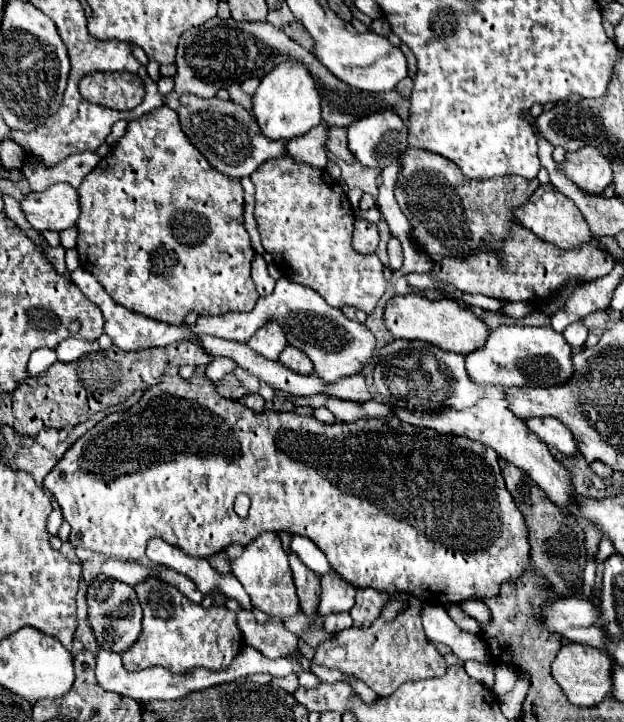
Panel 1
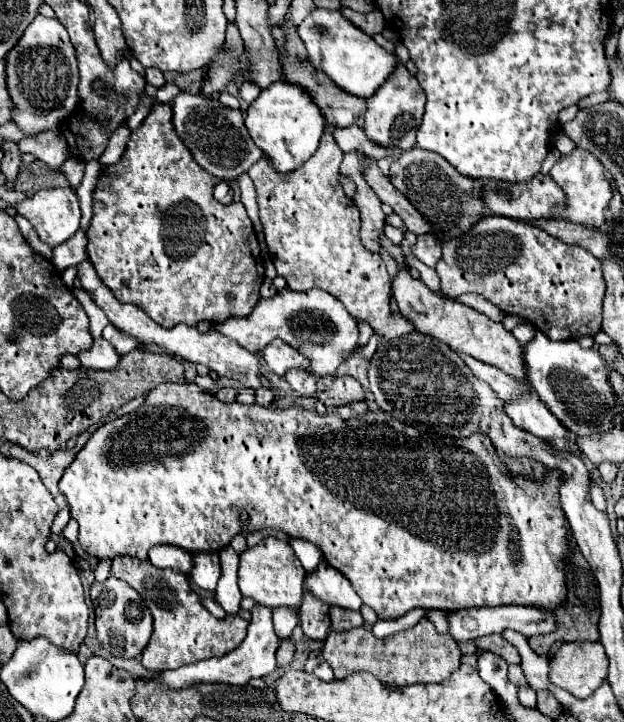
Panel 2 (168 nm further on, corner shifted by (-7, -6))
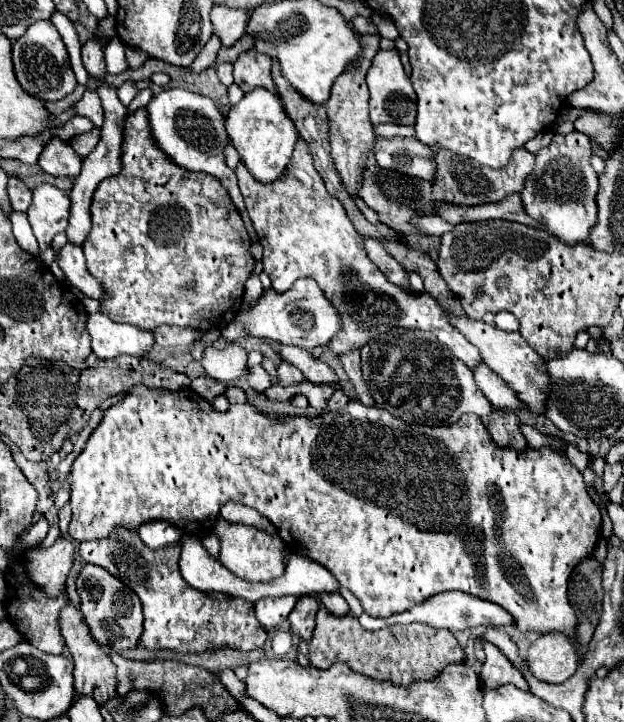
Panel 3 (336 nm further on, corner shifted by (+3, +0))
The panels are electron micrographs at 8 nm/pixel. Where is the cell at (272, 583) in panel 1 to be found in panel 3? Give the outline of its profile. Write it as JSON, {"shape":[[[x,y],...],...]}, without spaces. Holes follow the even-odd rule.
{"shape":[[[217,520],[215,534],[221,540],[221,554],[219,554],[221,564],[227,570],[231,570],[235,576],[239,576],[241,580],[269,582],[269,580],[279,578],[281,572],[285,570],[285,564],[283,564],[285,546],[283,546],[283,540],[277,534],[267,534],[265,530],[253,528],[253,526],[227,524],[223,520]]]}

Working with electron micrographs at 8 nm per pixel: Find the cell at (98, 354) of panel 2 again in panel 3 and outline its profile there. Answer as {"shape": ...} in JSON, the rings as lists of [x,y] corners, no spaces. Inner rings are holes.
{"shape":[[[89,314],[87,320],[87,332],[91,338],[91,352],[99,358],[115,358],[119,354],[131,354],[131,356],[143,356],[153,346],[153,334],[147,330],[141,330],[131,324],[117,324],[105,314]]]}

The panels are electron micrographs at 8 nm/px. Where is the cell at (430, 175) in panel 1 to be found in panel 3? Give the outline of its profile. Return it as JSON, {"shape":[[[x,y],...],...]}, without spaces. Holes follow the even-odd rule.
{"shape":[[[377,138],[375,160],[379,168],[395,170],[405,176],[423,180],[433,180],[433,176],[437,176],[431,148],[417,138]]]}

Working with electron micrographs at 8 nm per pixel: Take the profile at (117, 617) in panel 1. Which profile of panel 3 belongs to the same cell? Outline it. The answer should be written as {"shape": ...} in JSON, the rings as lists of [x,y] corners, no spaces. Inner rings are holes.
{"shape":[[[85,564],[79,572],[77,592],[81,596],[81,612],[85,616],[85,624],[89,626],[91,636],[99,646],[115,650],[137,646],[139,636],[143,634],[143,612],[137,594],[133,594],[119,578],[111,576],[105,568],[93,564]]]}

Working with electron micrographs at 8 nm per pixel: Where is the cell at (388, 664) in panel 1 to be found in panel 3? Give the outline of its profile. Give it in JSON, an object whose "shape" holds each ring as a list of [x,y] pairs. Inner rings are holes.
{"shape":[[[323,606],[317,612],[317,626],[309,642],[309,660],[315,668],[329,668],[333,662],[345,662],[355,672],[393,684],[435,678],[447,664],[463,662],[463,648],[449,630],[435,630],[427,624],[395,624],[369,632],[361,628],[355,616],[333,616]]]}

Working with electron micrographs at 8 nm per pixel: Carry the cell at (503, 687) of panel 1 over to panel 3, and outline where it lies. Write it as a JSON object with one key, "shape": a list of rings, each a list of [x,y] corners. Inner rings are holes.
{"shape":[[[485,642],[483,646],[485,646],[485,654],[487,654],[487,660],[483,662],[483,668],[479,674],[483,690],[497,688],[501,684],[513,684],[513,686],[521,688],[523,692],[529,692],[529,684],[525,682],[521,672],[493,644]]]}

